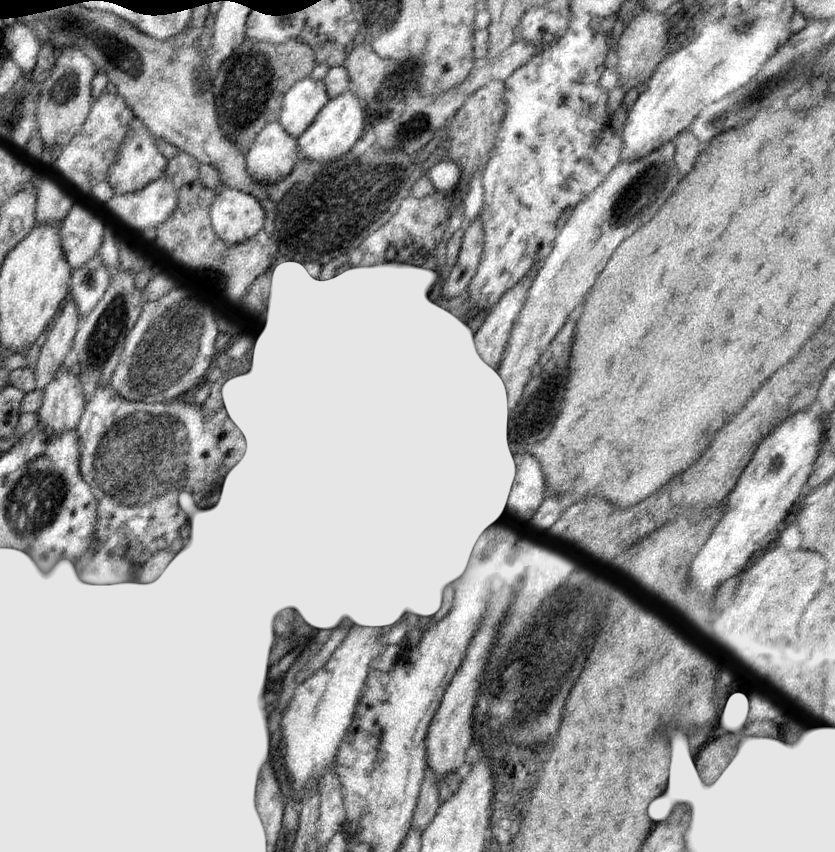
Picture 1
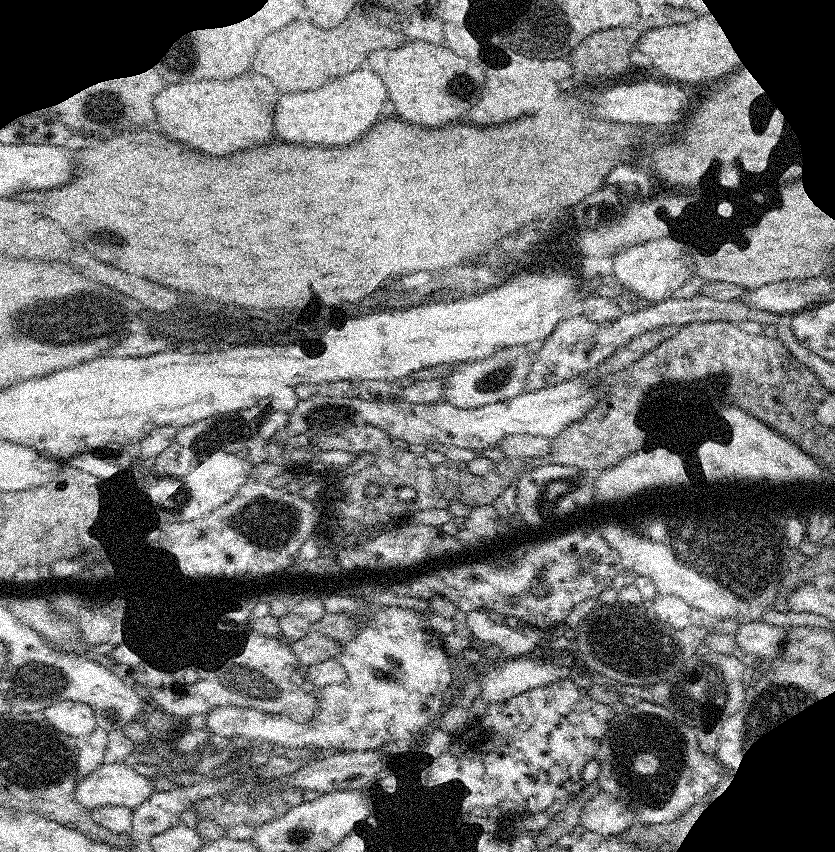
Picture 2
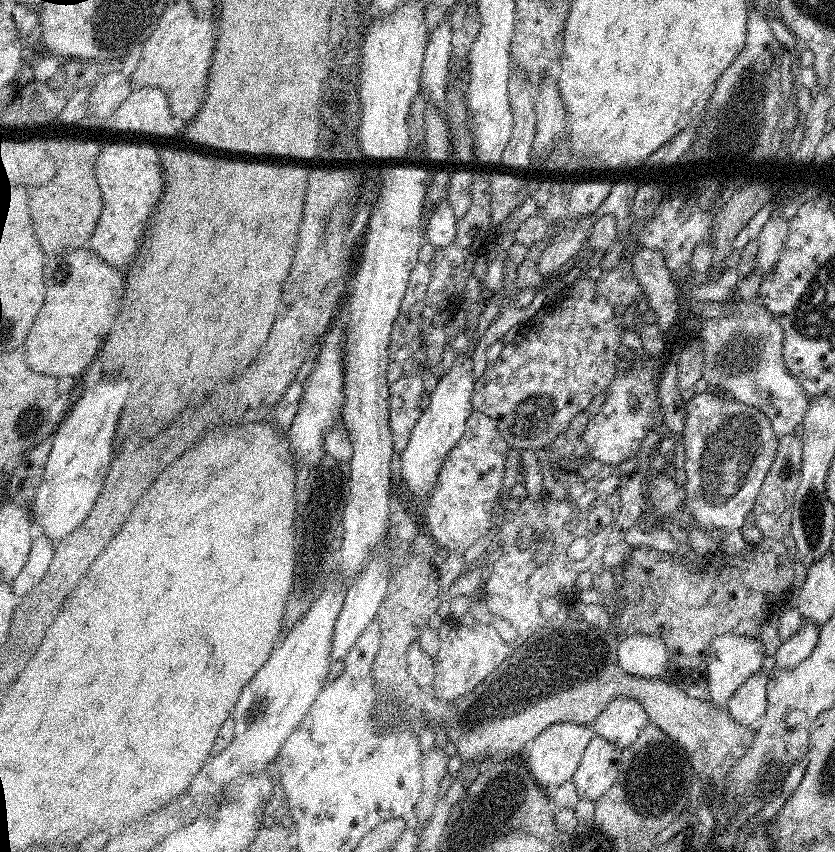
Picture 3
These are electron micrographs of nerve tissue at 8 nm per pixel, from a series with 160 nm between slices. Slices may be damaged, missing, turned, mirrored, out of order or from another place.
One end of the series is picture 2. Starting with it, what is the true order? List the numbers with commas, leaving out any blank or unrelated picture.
2, 3, 1

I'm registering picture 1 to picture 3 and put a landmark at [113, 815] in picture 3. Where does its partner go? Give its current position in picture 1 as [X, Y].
[796, 101]

